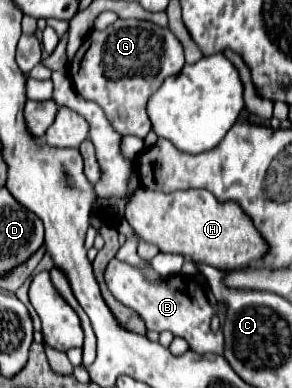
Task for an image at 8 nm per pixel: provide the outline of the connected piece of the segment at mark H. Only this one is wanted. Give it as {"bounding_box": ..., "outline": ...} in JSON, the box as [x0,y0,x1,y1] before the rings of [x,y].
{"bounding_box":[125,189,269,271],"outline":[[[137,189],[125,207],[125,219],[143,241],[157,245],[163,253],[179,253],[193,263],[205,263],[221,271],[259,265],[269,253],[269,243],[255,229],[239,203],[221,203],[213,193],[203,189],[173,193]]]}

